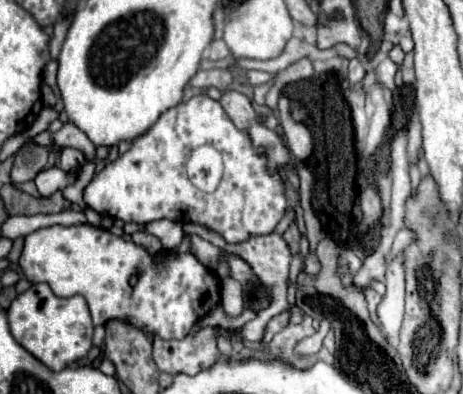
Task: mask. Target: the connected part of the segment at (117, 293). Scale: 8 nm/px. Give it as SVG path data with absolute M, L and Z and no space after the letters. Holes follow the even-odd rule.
M74 225L74 227L46 227L30 233L24 243L24 251L20 255L20 267L30 283L48 283L54 295L58 297L72 297L82 295L92 307L92 323L104 325L110 319L122 319L122 315L130 315L142 331L152 335L162 335L162 339L182 339L198 319L202 319L212 307L220 303L220 287L214 273L204 267L194 255L186 253L180 257L150 257L144 247L136 245L134 241L124 241L108 233L102 227L92 225ZM138 275L134 287L130 287L128 279Z

